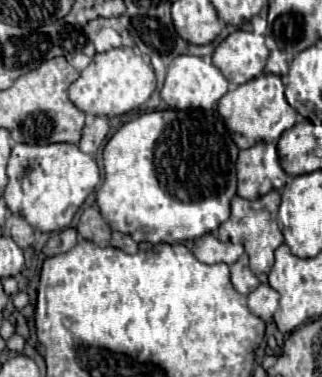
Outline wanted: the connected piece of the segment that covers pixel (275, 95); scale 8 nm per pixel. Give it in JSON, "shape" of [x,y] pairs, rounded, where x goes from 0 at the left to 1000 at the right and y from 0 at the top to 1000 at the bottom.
{"shape":[[[811,196],[705,244],[680,265],[674,297],[705,324],[717,345],[711,355],[742,395],[770,395],[798,377],[860,377],[866,361],[885,345],[910,340],[922,324],[922,297],[891,276],[879,249],[879,218],[854,196]]]}

